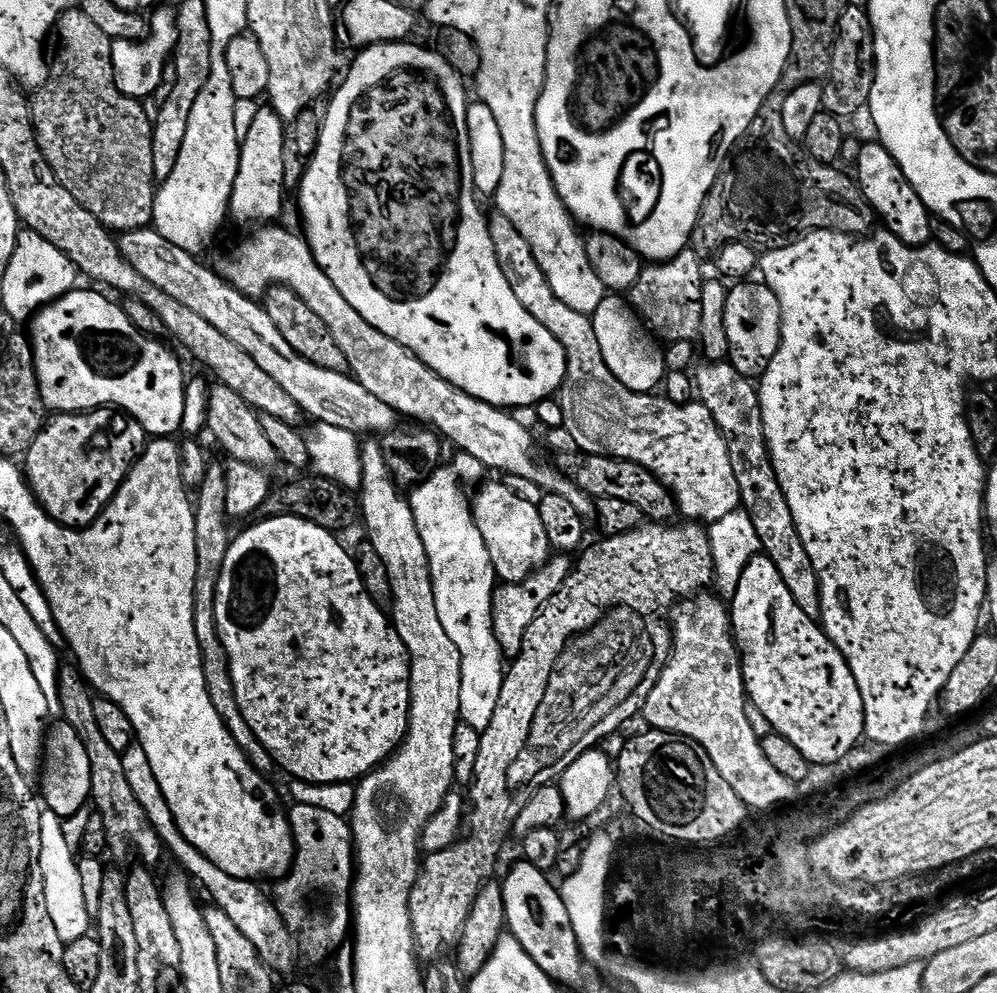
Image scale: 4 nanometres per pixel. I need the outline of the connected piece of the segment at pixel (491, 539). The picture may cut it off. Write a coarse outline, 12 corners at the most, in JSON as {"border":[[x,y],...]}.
{"border":[[504,484],[471,501],[505,584],[533,576],[553,551],[535,503]]}

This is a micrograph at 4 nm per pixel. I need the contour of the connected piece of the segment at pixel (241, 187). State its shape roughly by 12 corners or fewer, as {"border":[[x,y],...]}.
{"border":[[261,106],[240,141],[231,219],[264,226],[286,203],[285,120]]}

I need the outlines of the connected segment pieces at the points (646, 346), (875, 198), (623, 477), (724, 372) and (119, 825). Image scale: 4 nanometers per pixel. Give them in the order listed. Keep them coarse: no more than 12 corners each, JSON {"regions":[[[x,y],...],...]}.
{"regions":[[[605,295],[591,317],[610,374],[655,393],[666,379],[631,303]],[[883,144],[857,154],[864,197],[887,231],[912,248],[933,217]],[[562,452],[555,467],[588,496],[678,516],[671,487],[629,460]],[[695,369],[742,508],[786,590],[819,621],[818,574],[772,465],[757,385]],[[60,669],[60,712],[90,754],[91,799],[124,860],[166,849],[94,719],[90,685]]]}

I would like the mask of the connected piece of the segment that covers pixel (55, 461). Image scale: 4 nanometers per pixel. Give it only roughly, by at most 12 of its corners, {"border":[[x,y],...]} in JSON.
{"border":[[101,406],[56,414],[26,479],[51,520],[87,528],[145,447]]}

